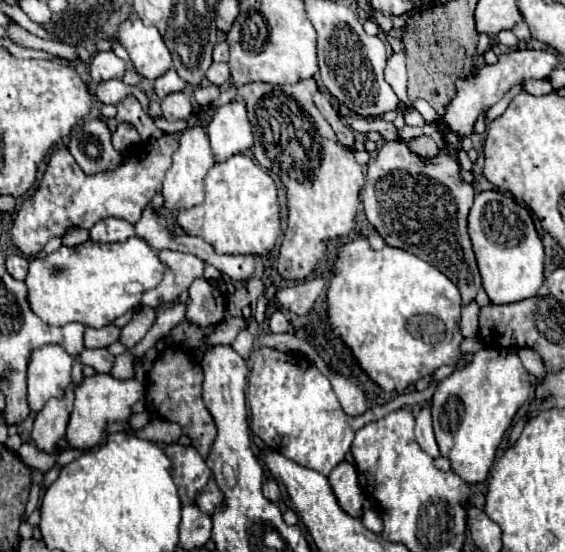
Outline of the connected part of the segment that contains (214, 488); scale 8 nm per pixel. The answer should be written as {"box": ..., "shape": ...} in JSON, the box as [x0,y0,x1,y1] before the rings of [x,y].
{"box":[196,479,222,515],"shape":[[[210,479],[210,481],[206,483],[206,487],[198,493],[196,505],[198,505],[200,509],[206,509],[206,513],[212,515],[212,511],[214,511],[220,503],[222,503],[222,495],[218,493],[218,485],[216,485],[214,479]]]}

